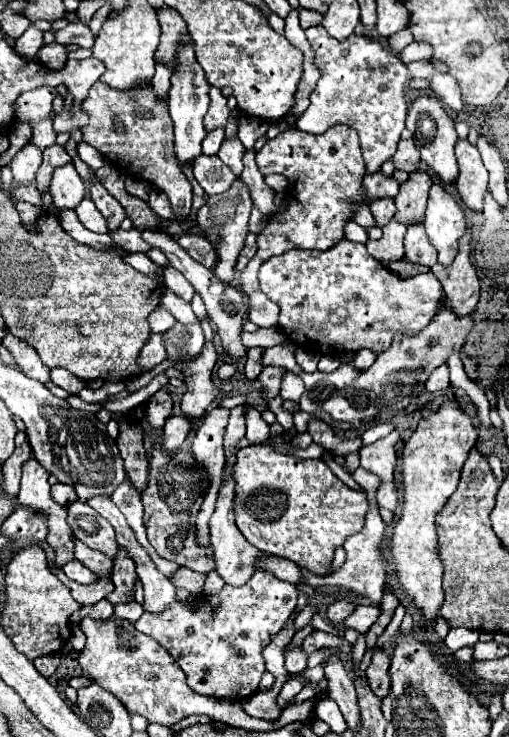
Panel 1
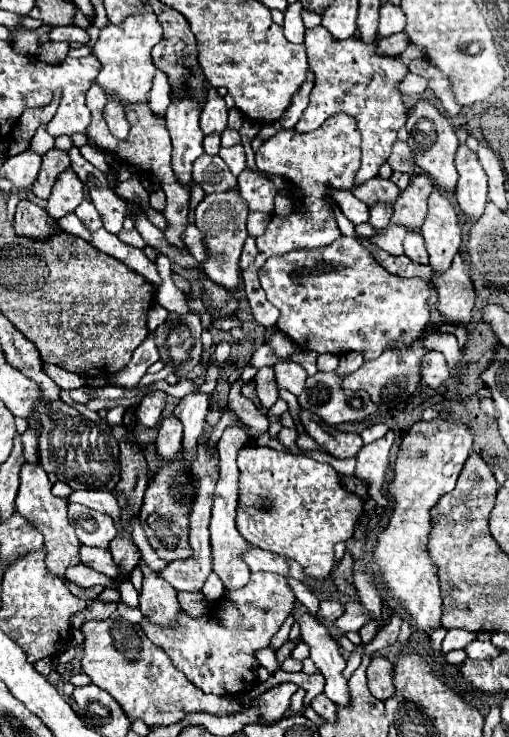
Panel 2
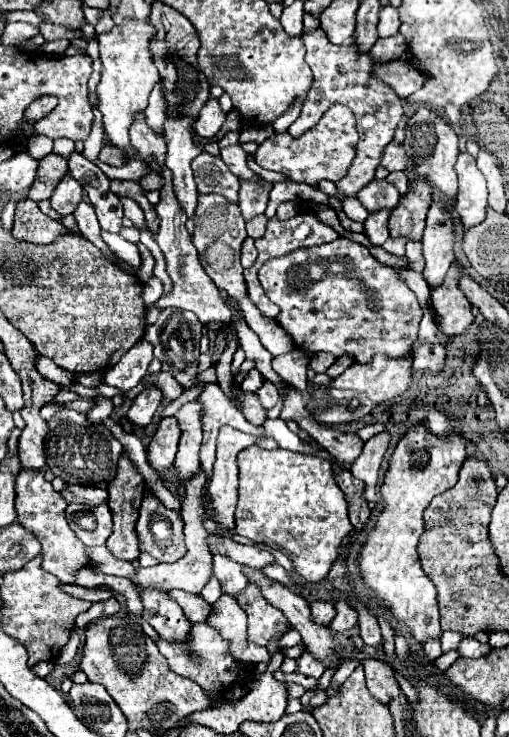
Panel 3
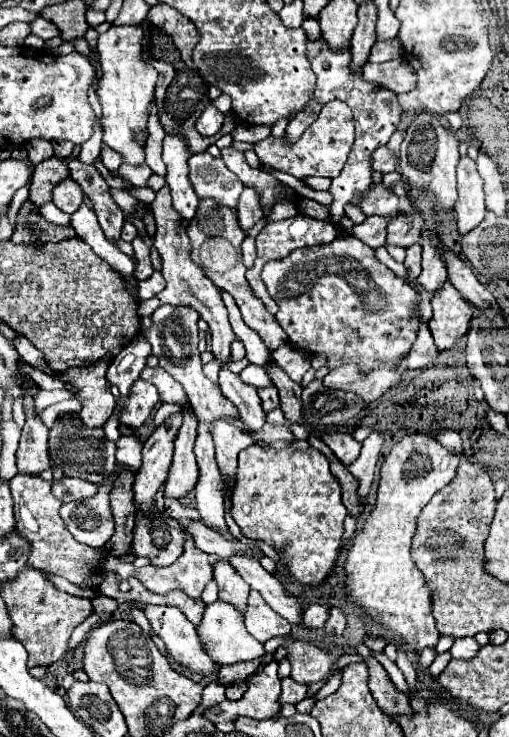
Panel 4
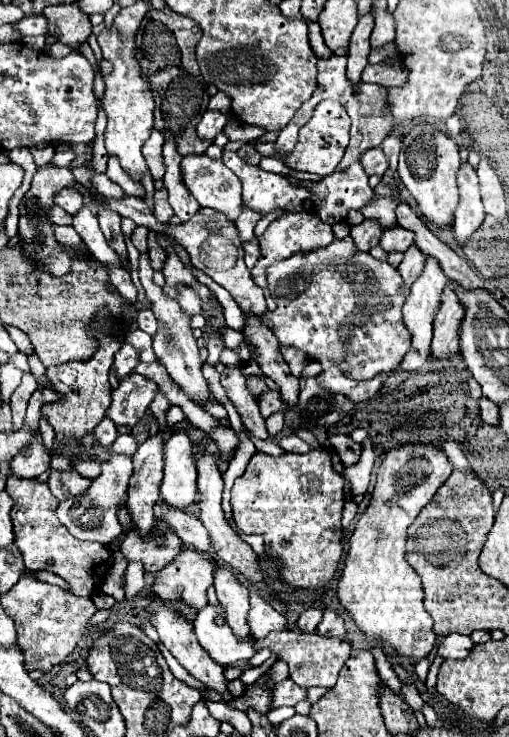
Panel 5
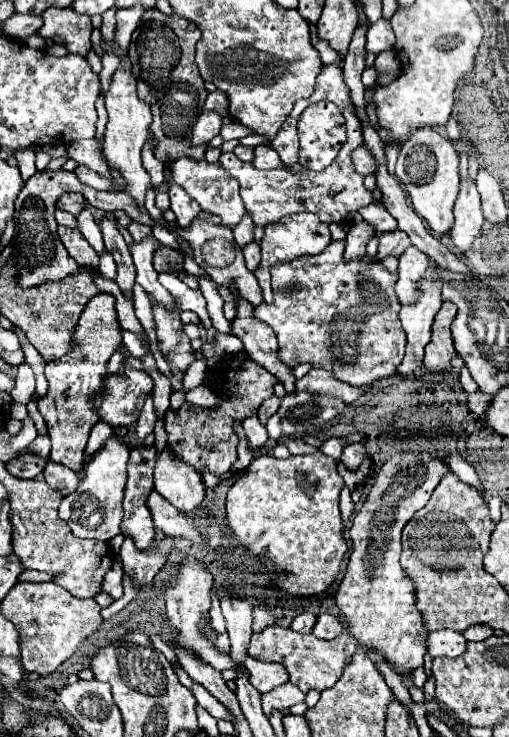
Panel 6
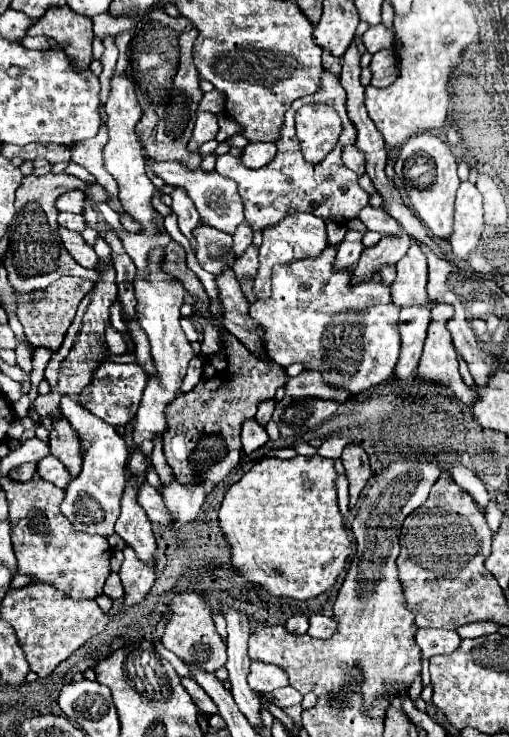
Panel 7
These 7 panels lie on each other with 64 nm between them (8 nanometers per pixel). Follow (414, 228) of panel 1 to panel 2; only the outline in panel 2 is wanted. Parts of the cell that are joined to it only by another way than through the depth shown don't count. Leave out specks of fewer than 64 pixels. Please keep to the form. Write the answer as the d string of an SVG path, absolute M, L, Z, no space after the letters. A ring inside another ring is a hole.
M408 232L404 238L404 254L418 264L428 264L428 250L424 244L424 236L420 232Z

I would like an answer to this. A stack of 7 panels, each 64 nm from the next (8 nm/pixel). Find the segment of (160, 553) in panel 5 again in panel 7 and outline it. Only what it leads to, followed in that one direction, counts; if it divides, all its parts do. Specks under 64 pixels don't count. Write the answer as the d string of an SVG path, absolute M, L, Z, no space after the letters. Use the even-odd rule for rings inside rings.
M126 546L122 552L124 552L124 562L120 568L120 578L126 592L124 594L124 600L126 600L124 608L126 608L146 598L146 594L150 592L156 580L156 564L142 562L130 546Z

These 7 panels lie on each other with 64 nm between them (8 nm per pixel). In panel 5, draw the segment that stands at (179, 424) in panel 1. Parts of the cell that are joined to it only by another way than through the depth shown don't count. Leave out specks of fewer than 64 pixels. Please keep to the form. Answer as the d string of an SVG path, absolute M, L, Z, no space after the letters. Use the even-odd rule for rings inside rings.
M170 406L168 414L166 414L166 426L162 430L158 430L156 436L150 436L144 444L140 444L138 452L134 454L132 462L134 462L134 474L130 478L130 486L128 486L128 500L126 500L126 506L132 514L132 522L134 522L134 528L140 530L140 534L148 534L148 530L152 530L152 524L154 524L154 504L158 502L158 496L160 496L160 482L162 482L162 476L164 476L164 432L172 432L176 424L180 424L184 420L184 412L178 408L178 406Z

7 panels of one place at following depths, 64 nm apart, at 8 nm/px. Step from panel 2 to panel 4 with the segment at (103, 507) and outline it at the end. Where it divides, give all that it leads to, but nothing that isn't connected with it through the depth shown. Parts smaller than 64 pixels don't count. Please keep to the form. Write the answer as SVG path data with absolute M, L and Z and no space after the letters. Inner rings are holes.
M62 478L52 484L52 492L62 502L82 502L98 494L98 486L80 478Z

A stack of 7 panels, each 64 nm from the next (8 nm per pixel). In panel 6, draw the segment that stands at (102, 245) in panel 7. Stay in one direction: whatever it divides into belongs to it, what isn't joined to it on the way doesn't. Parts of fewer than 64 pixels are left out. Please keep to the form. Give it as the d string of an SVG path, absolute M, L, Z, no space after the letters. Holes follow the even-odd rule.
M105 252L99 256L98 272L103 277L115 281L117 275L117 267L110 252Z

